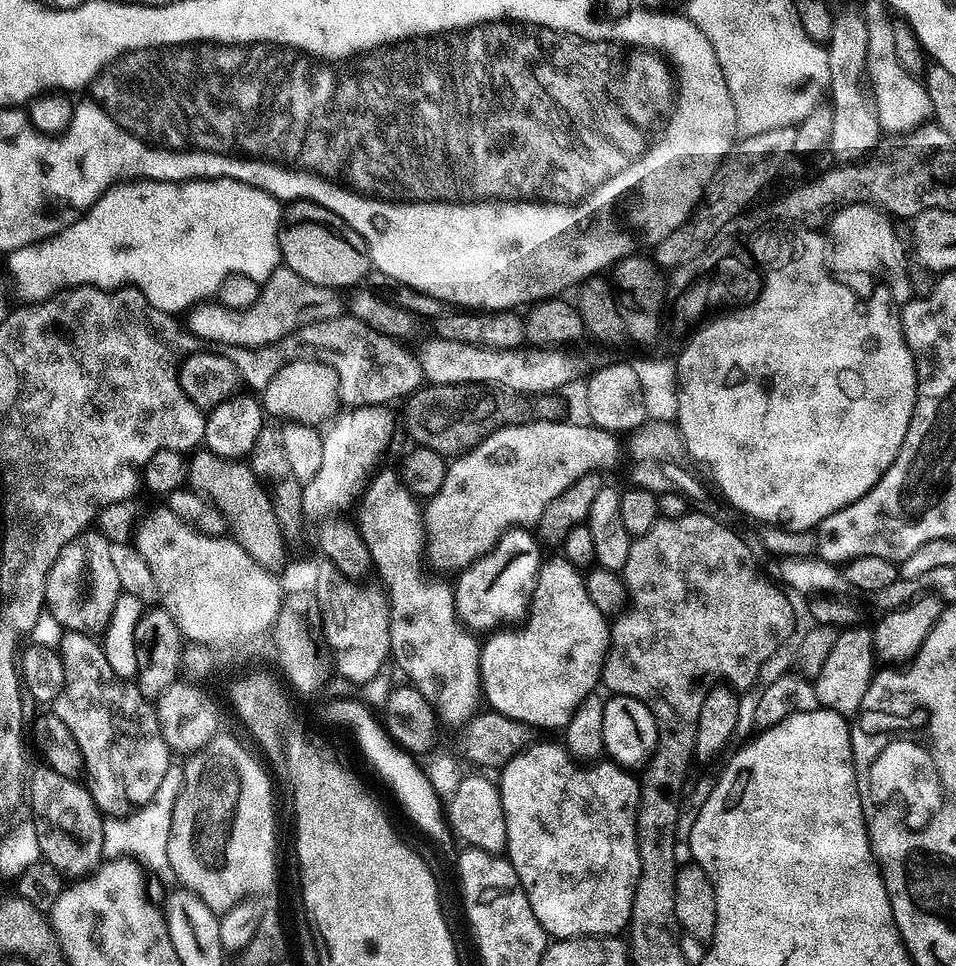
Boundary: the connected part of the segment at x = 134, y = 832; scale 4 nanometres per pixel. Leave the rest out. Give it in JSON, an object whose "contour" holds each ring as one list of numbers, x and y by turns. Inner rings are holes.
{"contour":[[179,767,169,768,166,778,162,778,162,786,154,794,150,802,141,804,139,808,115,818,104,821,102,834,102,850,104,856,129,856,140,861,153,873,167,877,170,873,170,858,166,854,166,842,170,838,170,818,174,814,174,802,184,785,184,773]]}

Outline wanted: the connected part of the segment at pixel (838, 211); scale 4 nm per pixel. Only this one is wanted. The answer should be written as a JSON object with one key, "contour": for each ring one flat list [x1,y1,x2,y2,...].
{"contour":[[846,204,837,207,831,216,832,221,828,224,828,232,826,231,830,241,831,267,837,273,861,272,864,276,885,276,892,280,890,291,897,301,907,302,913,299,914,293,908,277,909,265,904,264,904,248,892,225,895,223,879,208,870,204]]}

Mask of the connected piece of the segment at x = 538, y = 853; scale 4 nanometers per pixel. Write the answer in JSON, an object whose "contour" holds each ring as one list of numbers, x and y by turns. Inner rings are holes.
{"contour":[[531,743,528,748,499,769,498,787,508,835,506,856,512,861,514,870,522,882,522,890,526,890,526,898,530,902,530,910,534,910,534,918,538,918,538,922,549,937,569,940,575,936,616,936,623,928,625,931,629,927,636,883,640,881,640,855,636,841,636,811,640,805,640,781,629,769,621,768,620,765,611,762,598,762,593,766,581,767,568,755,567,748,559,743,556,744]]}

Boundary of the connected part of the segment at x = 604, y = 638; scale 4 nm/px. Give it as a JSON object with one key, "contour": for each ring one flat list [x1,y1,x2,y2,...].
{"contour":[[556,554,553,560,545,559,540,565,540,573,536,575,536,588,532,591,530,611,522,626,524,630,518,636,500,632,495,635,497,636,496,638,492,636,488,638,490,640,485,639,483,641,480,649,480,687,483,699,491,711,502,714,506,718,514,718,518,722,528,725,529,729,532,730,536,730,536,728,557,728,557,730,563,730,567,728,570,718,576,713,578,705,597,691,598,685,602,680,604,659,608,653,608,645,610,643,610,620,609,617,602,614,602,610,598,610,598,606,594,606,594,602,590,602,590,594,586,590,584,581,585,577,582,575,581,569,575,568,570,561,564,559,563,555]]}

